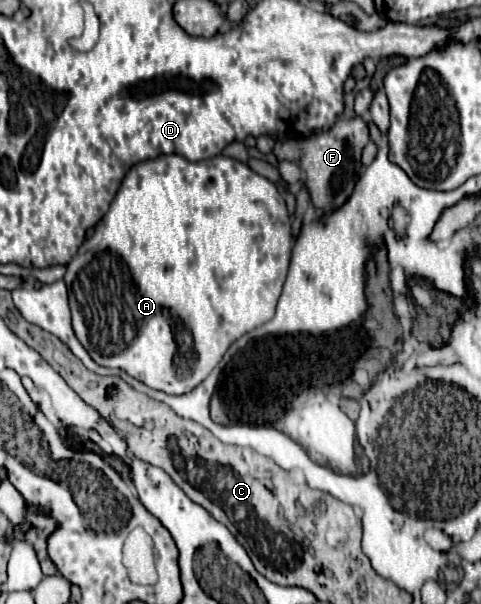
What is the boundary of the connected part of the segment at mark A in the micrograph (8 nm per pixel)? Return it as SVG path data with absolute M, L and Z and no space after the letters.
M180 154L158 156L156 160L142 162L128 172L106 216L94 228L94 234L82 244L74 260L68 262L64 282L68 286L68 296L70 296L72 328L76 332L76 338L88 350L88 354L96 364L122 368L136 380L148 384L150 388L164 390L168 394L190 392L212 372L212 368L220 362L220 358L224 356L224 352L234 340L238 340L240 336L258 328L260 324L268 322L274 316L276 304L288 274L290 250L292 250L292 222L290 222L284 194L278 190L274 182L250 170L244 162L238 162L226 156L214 156L202 162L188 162Z

